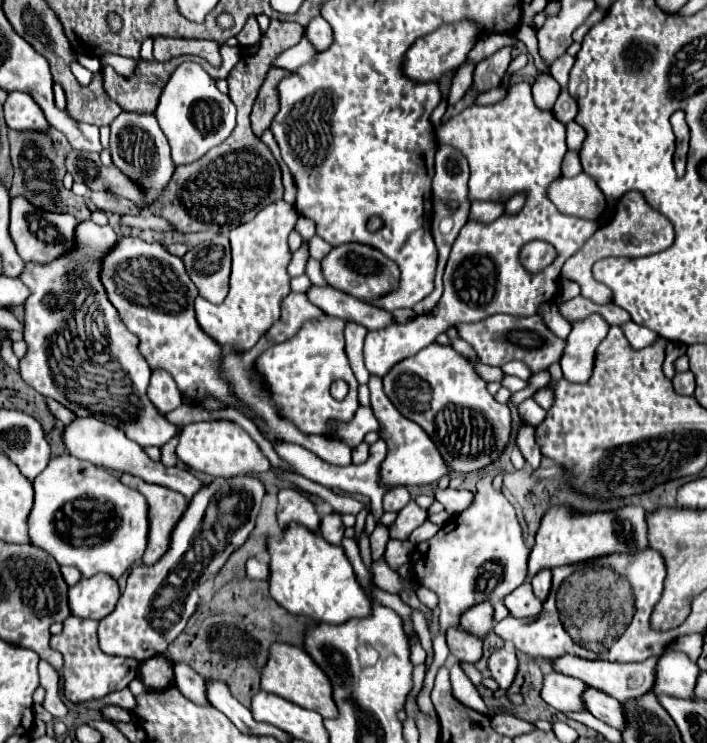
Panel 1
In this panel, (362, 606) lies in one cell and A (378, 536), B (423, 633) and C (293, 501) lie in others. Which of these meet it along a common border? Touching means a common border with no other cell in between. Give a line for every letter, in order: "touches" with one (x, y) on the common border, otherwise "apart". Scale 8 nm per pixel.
A: apart
B: apart
C: touches (300, 523)

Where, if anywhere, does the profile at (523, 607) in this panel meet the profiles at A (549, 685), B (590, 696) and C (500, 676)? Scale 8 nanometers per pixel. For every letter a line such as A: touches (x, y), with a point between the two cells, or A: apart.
A: apart
B: apart
C: apart

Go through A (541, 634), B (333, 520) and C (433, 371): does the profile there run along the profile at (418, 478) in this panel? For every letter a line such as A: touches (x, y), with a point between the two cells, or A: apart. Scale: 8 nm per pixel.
A: apart
B: apart
C: touches (415, 423)

